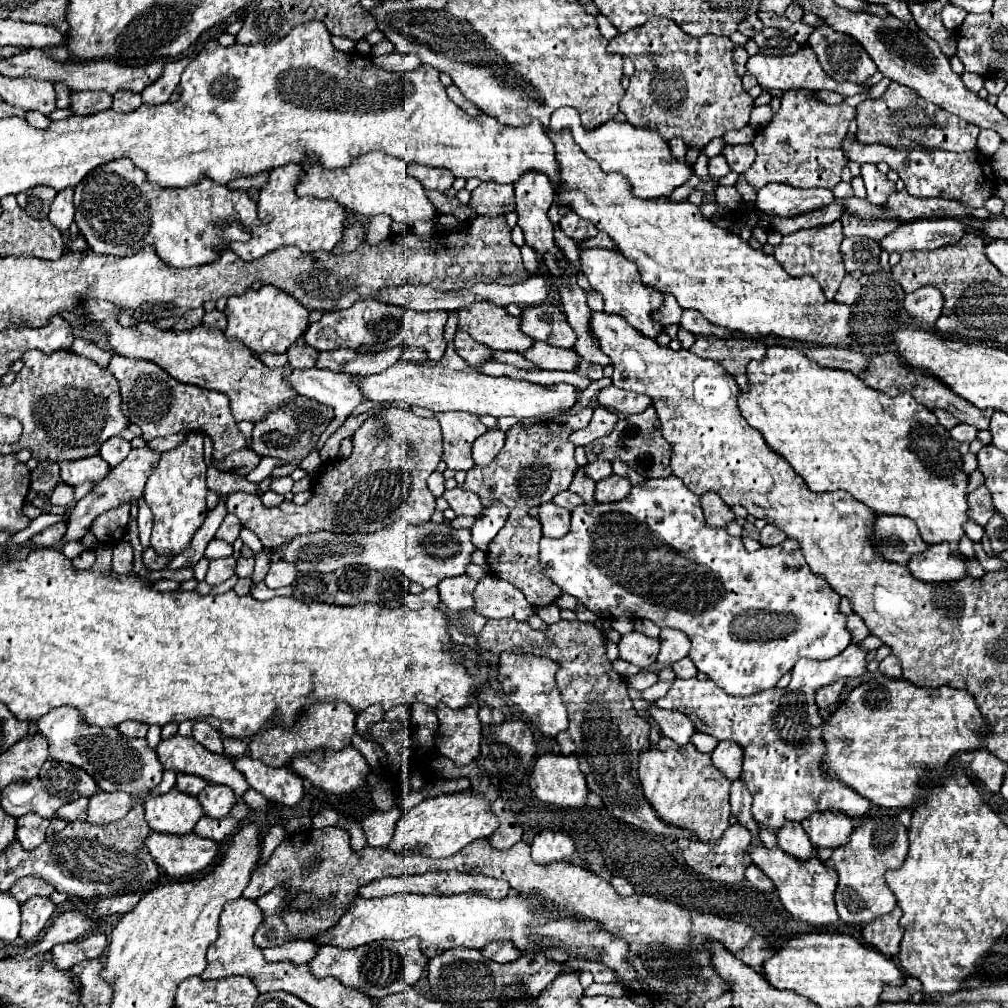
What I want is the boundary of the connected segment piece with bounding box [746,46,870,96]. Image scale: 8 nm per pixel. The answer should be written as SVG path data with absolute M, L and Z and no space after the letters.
M806 46L800 48L796 54L790 56L750 56L746 62L746 72L752 74L758 80L758 86L762 86L764 90L796 90L796 88L806 88L810 92L818 92L818 90L830 90L830 92L838 92L842 96L856 96L856 94L870 94L870 86L860 86L860 84L850 84L850 82L834 82L820 66L820 62L816 60L816 54Z

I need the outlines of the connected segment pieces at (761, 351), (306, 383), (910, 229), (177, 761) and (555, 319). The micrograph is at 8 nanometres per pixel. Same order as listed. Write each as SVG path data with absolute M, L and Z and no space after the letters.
M698 334L694 346L690 348L702 358L710 358L724 366L732 374L740 388L750 386L746 378L746 364L750 360L760 360L766 356L766 344L748 338L716 338L714 334Z
M290 368L290 370L292 370L292 374L290 374L290 384L294 386L294 390L296 390L298 394L308 396L308 398L314 398L314 400L318 400L320 404L326 404L326 406L332 406L332 408L334 408L334 419L320 436L316 448L314 448L300 464L300 467L306 470L310 475L322 465L319 452L327 439L339 429L347 417L352 414L352 410L354 410L356 406L360 406L362 402L366 402L366 396L362 394L362 388L358 386L358 382L356 382L356 378L354 378L352 374L336 374L336 372L318 370L318 368L310 368L310 370L296 370L296 368Z
M936 220L936 222L914 222L902 224L886 238L880 240L880 248L888 254L904 254L908 250L934 250L938 246L956 242L962 238L964 226L958 220Z
M180 734L168 738L168 740L162 740L156 748L156 754L158 754L158 760L162 762L164 770L174 770L174 772L184 772L184 774L194 774L194 776L200 776L204 778L206 782L212 782L212 784L224 784L224 786L230 786L234 790L234 796L236 800L242 800L242 796L246 794L246 790L250 788L244 774L238 772L232 764L232 760L224 754L210 754L210 750L206 750L204 746L198 746L198 742L194 742L194 738L184 738Z
M540 304L534 308L526 308L522 312L520 328L530 338L542 340L550 346L572 348L576 342L576 334L574 330L570 330L562 306L556 304Z

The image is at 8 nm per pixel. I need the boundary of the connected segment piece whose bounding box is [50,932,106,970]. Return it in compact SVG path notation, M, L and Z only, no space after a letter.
M98 932L98 934L88 934L80 940L68 942L68 944L56 944L50 952L54 954L54 964L60 970L68 970L78 962L100 958L104 948L106 948L106 934Z

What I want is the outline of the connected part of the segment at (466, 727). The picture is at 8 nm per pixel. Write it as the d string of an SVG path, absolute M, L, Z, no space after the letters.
M476 702L472 706L456 708L456 710L448 708L446 704L436 708L438 722L440 722L440 726L436 730L436 748L440 750L442 756L450 758L456 766L468 766L480 754L480 738L482 738L480 730L482 730L482 726L480 726L480 720L478 720L478 708L480 706Z

